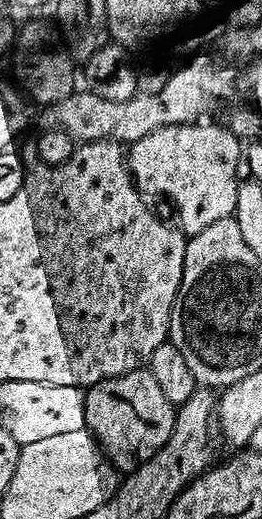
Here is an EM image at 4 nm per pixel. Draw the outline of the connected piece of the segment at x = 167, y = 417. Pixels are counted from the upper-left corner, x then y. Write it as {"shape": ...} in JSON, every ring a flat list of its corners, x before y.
{"shape":[[139,369,100,380,85,392,86,426,95,443,122,470,129,473,148,461,172,437,175,404,164,397,149,369]]}

